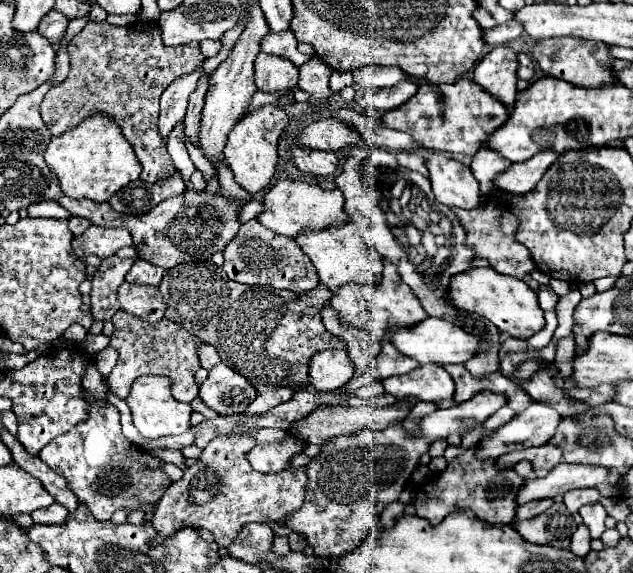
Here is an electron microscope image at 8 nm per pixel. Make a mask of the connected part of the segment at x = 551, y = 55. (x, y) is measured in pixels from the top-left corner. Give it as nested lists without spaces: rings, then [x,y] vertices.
[[[556,36],[556,38],[548,38],[548,40],[536,42],[536,46],[532,50],[532,56],[534,56],[534,60],[538,62],[538,66],[542,68],[542,72],[546,76],[562,78],[562,80],[572,82],[576,86],[594,86],[596,88],[596,86],[604,86],[604,84],[616,82],[612,78],[610,54],[608,54],[608,46],[604,46],[604,42]]]

